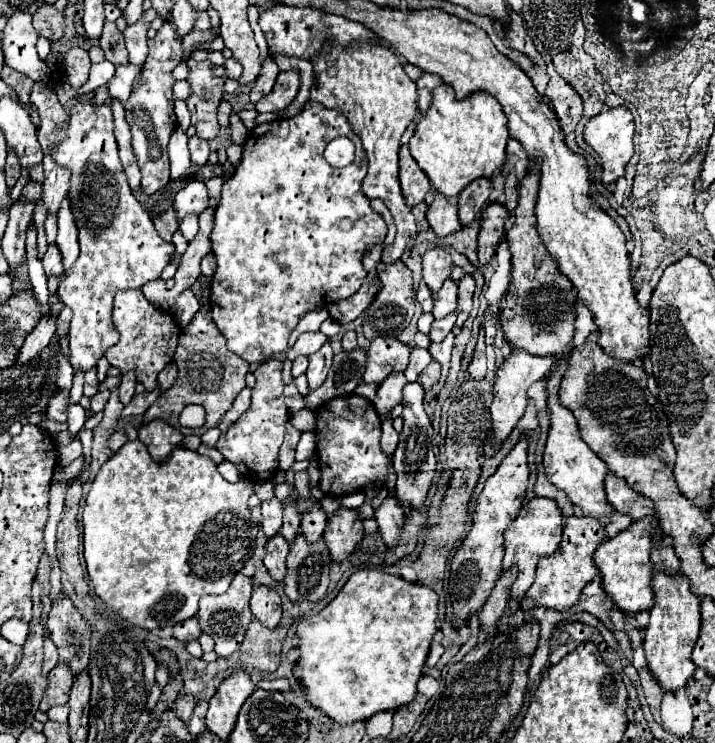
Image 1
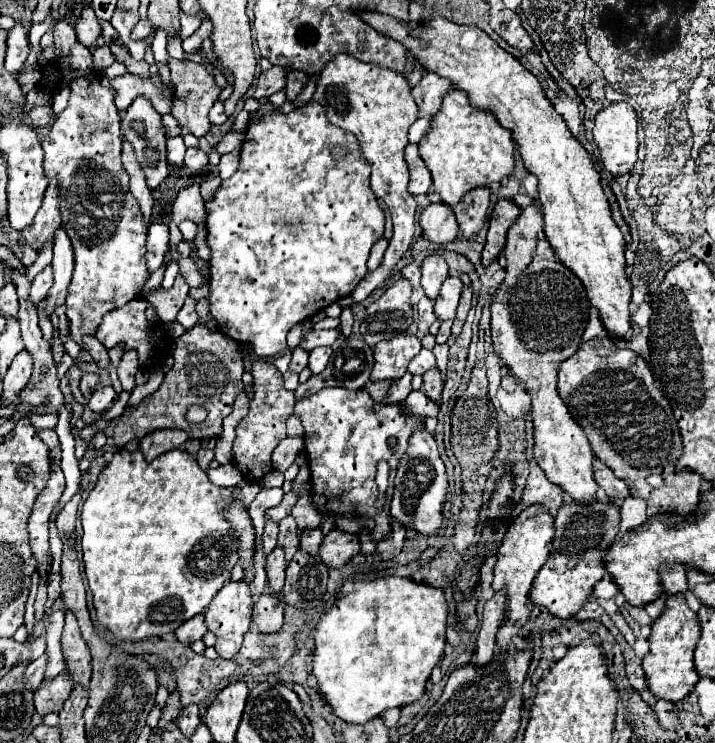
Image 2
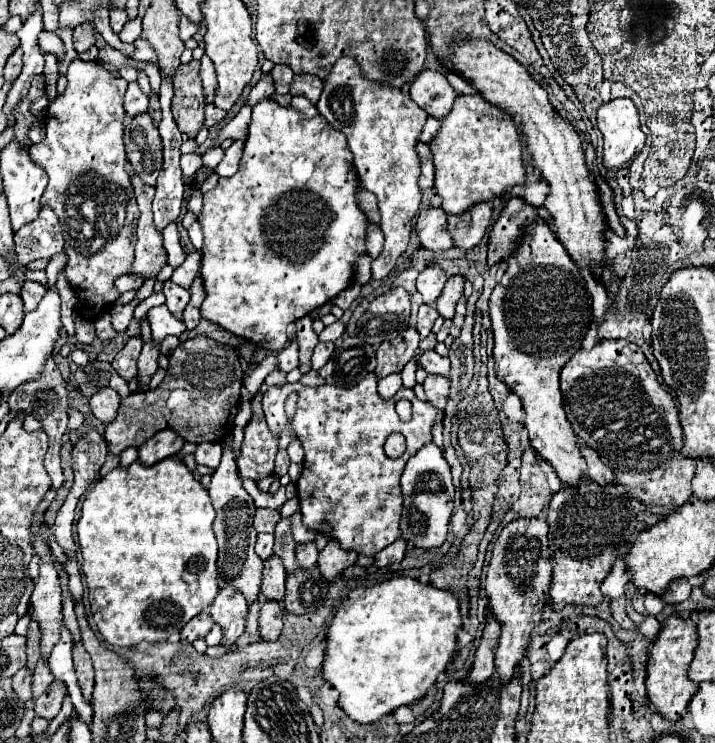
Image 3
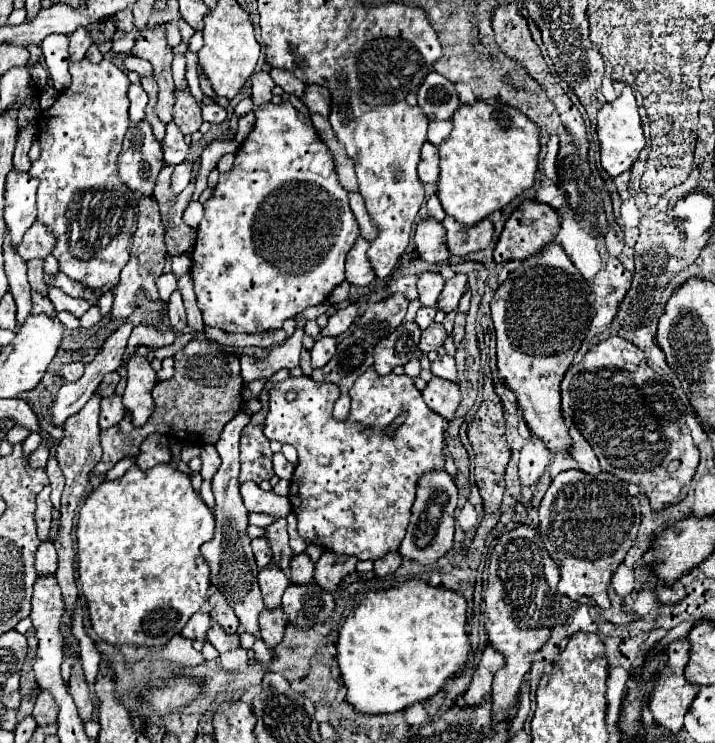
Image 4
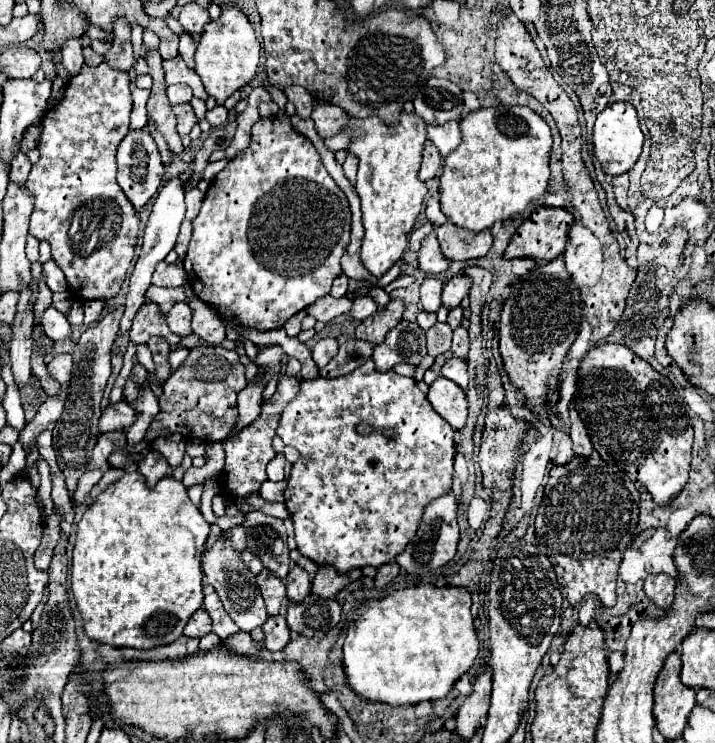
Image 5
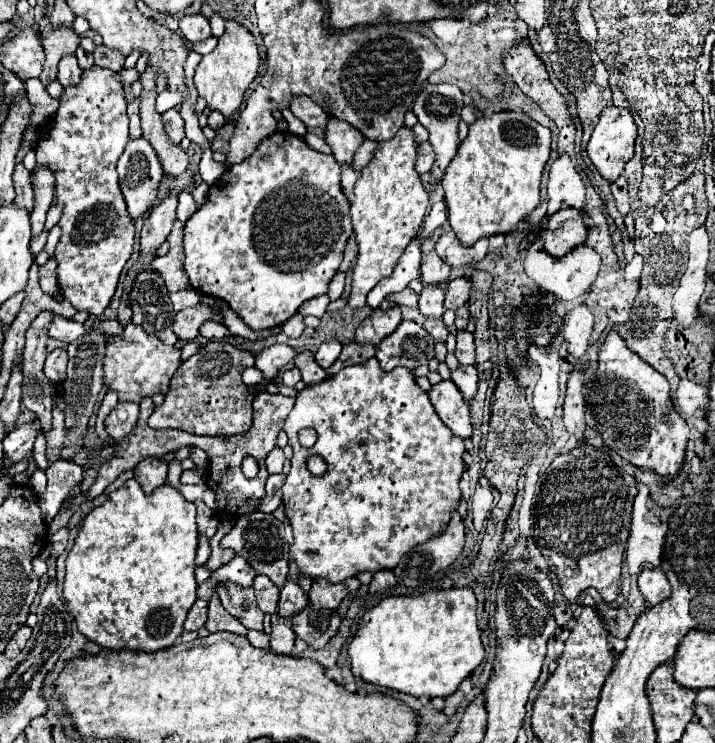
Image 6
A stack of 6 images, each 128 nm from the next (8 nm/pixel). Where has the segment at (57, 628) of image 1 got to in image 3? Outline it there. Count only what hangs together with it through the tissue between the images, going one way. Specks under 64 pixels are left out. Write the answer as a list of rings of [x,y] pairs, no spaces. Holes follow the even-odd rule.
[[[78,642],[74,646],[74,668],[76,668],[76,676],[82,688],[84,698],[90,702],[92,700],[92,688],[94,688],[94,668],[92,668],[92,660],[88,656],[88,652],[84,650],[82,642]]]

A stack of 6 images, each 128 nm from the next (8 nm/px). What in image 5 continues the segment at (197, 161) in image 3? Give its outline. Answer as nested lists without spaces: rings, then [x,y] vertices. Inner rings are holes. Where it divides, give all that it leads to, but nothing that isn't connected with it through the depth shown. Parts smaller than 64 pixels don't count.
[[[176,176],[176,178],[168,180],[166,186],[158,192],[156,202],[154,202],[154,208],[152,208],[152,214],[150,214],[150,218],[148,218],[148,222],[146,222],[144,244],[142,244],[140,258],[138,258],[138,262],[136,262],[136,266],[134,266],[134,272],[132,272],[132,276],[130,276],[130,286],[128,286],[128,294],[126,294],[126,312],[124,312],[124,316],[122,316],[118,336],[128,334],[136,312],[138,312],[140,306],[144,304],[144,292],[146,292],[146,288],[150,286],[150,278],[152,278],[152,274],[154,274],[156,264],[158,264],[160,260],[164,260],[164,258],[168,256],[168,252],[174,248],[174,244],[176,244],[176,238],[178,238],[178,230],[180,230],[182,220],[184,220],[184,190],[182,190],[182,180]]]

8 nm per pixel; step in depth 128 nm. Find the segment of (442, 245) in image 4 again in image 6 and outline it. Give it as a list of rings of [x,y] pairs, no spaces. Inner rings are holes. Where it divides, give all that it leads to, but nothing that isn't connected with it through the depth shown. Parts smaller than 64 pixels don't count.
[[[432,250],[422,254],[422,278],[424,284],[444,284],[450,276],[450,266]]]

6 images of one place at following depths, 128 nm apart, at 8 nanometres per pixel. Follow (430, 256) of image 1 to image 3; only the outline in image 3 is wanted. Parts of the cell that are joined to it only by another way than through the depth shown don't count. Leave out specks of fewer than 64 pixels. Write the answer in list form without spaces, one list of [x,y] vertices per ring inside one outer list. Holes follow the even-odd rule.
[[[428,264],[420,276],[418,276],[418,292],[422,294],[426,304],[434,304],[440,296],[444,284],[448,280],[448,274],[438,264]]]

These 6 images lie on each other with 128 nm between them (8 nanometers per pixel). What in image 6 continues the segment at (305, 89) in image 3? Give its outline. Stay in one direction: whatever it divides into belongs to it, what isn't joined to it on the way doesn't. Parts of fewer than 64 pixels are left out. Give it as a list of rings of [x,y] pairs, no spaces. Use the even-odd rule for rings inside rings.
[[[330,116],[324,126],[324,140],[332,146],[338,164],[352,164],[352,156],[364,142],[364,136],[352,124]]]

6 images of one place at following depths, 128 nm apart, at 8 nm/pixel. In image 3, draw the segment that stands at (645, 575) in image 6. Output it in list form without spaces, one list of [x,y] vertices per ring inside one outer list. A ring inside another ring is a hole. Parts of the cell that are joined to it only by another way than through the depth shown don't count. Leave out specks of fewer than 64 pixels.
[[[680,578],[680,580],[672,580],[672,584],[668,584],[666,592],[662,594],[662,600],[668,602],[668,604],[678,604],[678,602],[684,602],[688,596],[690,596],[690,582],[686,578]]]

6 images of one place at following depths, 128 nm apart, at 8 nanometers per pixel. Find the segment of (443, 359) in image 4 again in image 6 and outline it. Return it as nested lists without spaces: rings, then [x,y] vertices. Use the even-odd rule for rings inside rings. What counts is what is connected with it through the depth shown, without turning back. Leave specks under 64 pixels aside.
[[[458,366],[450,370],[450,380],[458,386],[466,400],[472,400],[478,388],[478,372],[474,366]]]

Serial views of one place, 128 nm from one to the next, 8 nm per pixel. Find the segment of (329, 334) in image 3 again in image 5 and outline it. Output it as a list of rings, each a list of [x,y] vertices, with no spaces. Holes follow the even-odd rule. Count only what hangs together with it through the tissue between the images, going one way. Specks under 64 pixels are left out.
[[[358,296],[354,302],[352,302],[352,308],[348,312],[348,316],[352,320],[364,320],[368,316],[372,316],[372,312],[376,312],[376,302],[370,300],[368,296]]]

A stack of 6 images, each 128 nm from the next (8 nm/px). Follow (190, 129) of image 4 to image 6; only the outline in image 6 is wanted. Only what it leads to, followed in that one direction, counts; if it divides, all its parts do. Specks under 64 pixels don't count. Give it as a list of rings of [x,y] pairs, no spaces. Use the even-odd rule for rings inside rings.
[[[172,108],[168,112],[162,114],[162,120],[164,120],[164,126],[166,126],[166,132],[168,136],[174,140],[174,142],[180,142],[184,138],[184,120],[178,112],[178,108]]]

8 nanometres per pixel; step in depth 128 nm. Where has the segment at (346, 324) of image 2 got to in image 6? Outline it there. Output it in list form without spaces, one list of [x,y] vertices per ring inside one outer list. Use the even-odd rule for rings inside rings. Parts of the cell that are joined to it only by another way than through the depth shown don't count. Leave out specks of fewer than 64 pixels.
[[[338,272],[330,282],[328,296],[330,296],[330,300],[338,300],[342,296],[342,292],[344,292],[344,272]]]

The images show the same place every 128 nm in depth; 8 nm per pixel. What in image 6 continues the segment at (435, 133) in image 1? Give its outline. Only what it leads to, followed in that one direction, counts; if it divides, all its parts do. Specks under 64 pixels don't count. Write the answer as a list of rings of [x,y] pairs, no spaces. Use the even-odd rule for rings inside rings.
[[[496,112],[492,116],[482,116],[478,118],[474,124],[468,126],[468,136],[464,138],[464,142],[460,144],[454,160],[450,162],[448,170],[446,170],[446,176],[442,178],[442,188],[444,188],[444,200],[446,200],[446,206],[448,206],[448,222],[452,226],[452,230],[456,232],[456,236],[460,238],[462,244],[476,244],[480,238],[484,236],[492,236],[492,234],[508,234],[512,230],[516,230],[518,222],[522,222],[538,204],[540,204],[540,180],[542,180],[542,172],[544,172],[544,166],[550,158],[550,130],[542,124],[538,124],[536,120],[532,120],[528,114],[522,114],[522,112]]]

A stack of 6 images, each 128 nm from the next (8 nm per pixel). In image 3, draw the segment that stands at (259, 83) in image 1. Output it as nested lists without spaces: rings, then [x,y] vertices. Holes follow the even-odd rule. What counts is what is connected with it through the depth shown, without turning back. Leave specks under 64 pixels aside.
[[[284,64],[274,66],[272,72],[270,72],[270,76],[272,76],[272,82],[274,82],[276,94],[286,94],[290,90],[290,82],[294,78],[294,72],[288,66],[284,66]]]

